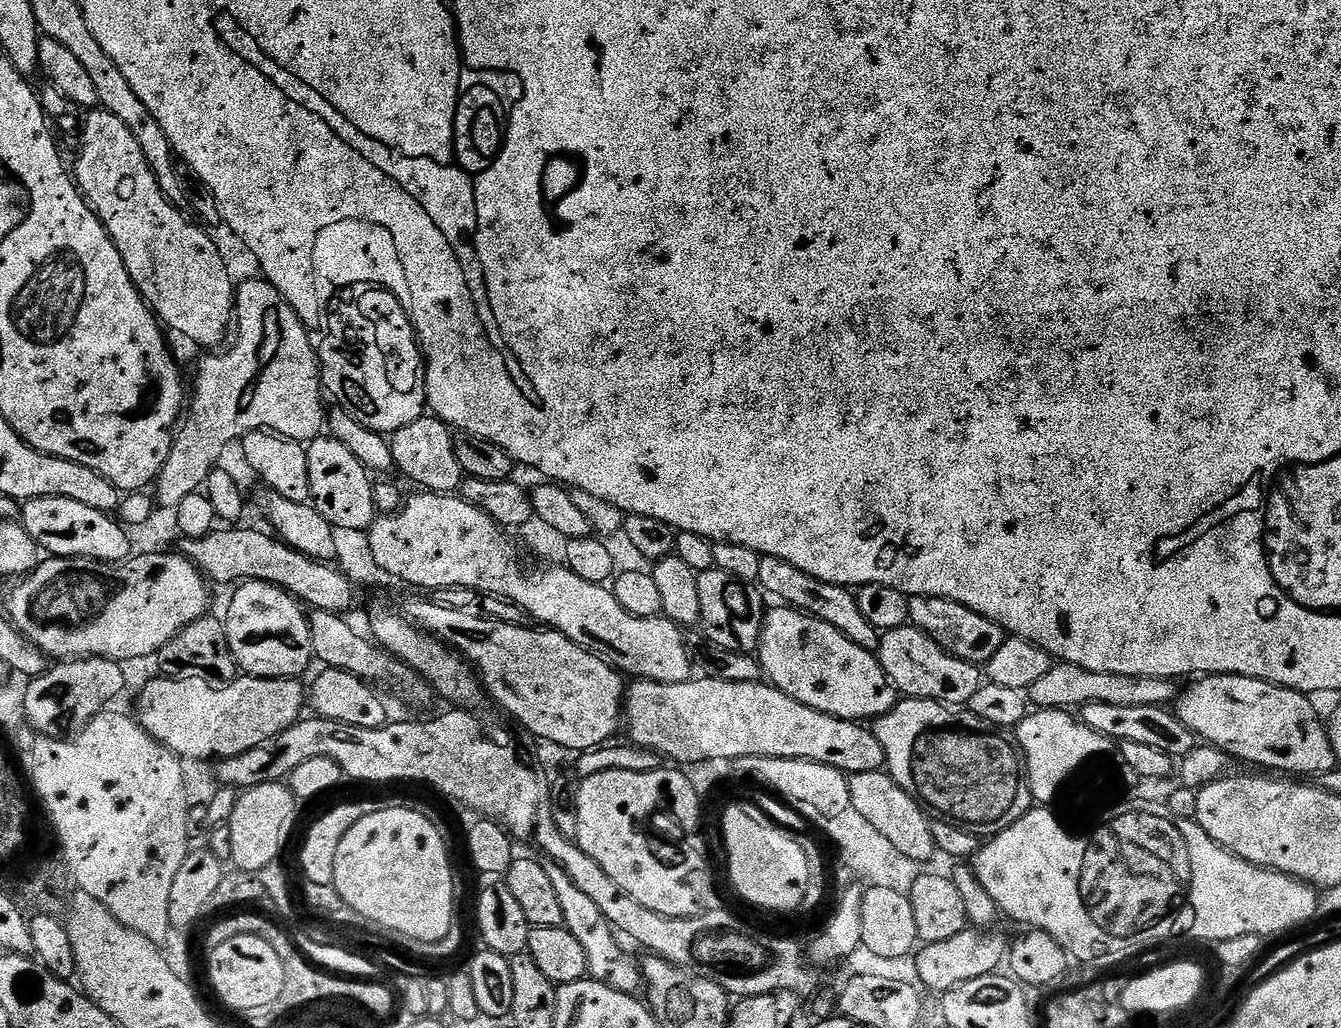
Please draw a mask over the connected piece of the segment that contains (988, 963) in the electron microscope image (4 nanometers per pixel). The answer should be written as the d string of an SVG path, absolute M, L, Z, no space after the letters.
M966 930L962 934L954 934L954 938L946 938L946 942L923 945L915 953L919 983L925 989L928 987L932 992L943 994L954 986L962 986L962 982L993 975L999 969L996 967L1005 963L1010 947L1009 937L996 931Z

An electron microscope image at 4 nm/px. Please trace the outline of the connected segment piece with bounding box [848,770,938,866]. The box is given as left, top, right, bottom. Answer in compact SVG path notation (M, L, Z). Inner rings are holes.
M887 771L851 773L848 785L851 807L858 810L858 814L862 814L866 822L872 823L902 854L906 854L906 858L924 866L932 855L937 855L938 849L932 837L932 820L928 813L913 796L902 790L902 786L898 786L898 782L894 782Z

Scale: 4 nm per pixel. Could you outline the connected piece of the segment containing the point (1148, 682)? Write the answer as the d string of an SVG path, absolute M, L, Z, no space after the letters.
M1063 662L1053 663L1043 678L1038 678L1034 686L1026 689L1026 695L1037 709L1063 708L1079 710L1094 702L1110 702L1110 706L1168 706L1178 695L1176 680L1163 680L1153 676L1123 676L1122 674L1102 674Z

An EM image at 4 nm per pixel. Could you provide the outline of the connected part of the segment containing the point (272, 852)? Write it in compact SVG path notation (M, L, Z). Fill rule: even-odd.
M287 783L263 784L241 791L236 798L234 814L228 819L231 863L242 871L258 873L264 866L280 860L280 851L288 844L296 828L298 801Z

